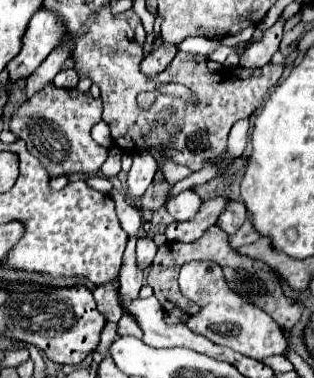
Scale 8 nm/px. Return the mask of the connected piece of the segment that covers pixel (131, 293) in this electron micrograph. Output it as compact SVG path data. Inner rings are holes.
M129 237L125 255L123 255L123 267L121 267L121 275L119 275L119 293L123 299L137 299L139 291L143 287L143 271L135 265L135 237Z

